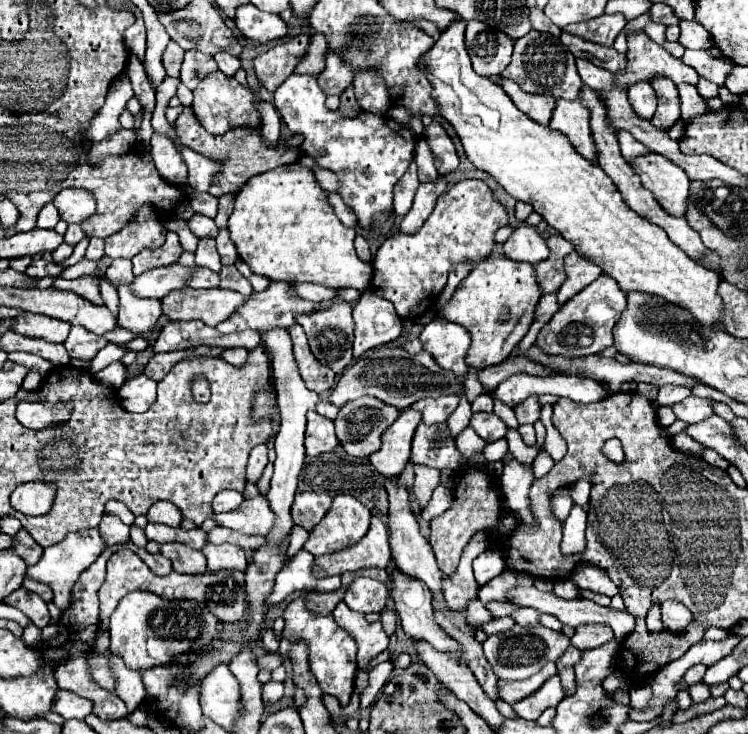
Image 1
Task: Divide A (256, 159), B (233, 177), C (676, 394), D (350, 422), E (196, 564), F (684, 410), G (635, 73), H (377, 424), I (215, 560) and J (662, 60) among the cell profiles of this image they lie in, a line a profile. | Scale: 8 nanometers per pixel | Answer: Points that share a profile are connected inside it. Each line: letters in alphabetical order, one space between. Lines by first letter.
A B
C
D H
E
F
G J
I

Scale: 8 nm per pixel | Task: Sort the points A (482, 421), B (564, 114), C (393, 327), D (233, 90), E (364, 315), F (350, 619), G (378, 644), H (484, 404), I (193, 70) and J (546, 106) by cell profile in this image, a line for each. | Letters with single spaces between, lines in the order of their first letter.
A
B
C E
D
F G
H
I
J

